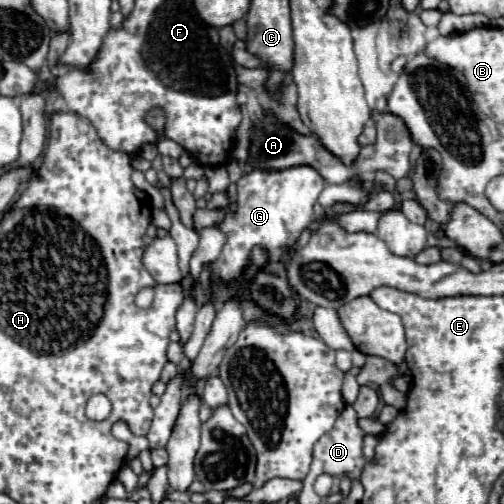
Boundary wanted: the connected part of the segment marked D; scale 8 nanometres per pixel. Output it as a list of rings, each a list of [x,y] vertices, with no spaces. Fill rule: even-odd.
[[[346,405],[344,411],[340,413],[340,417],[336,419],[334,427],[326,435],[322,435],[318,439],[318,443],[314,445],[312,467],[310,467],[308,477],[304,479],[304,491],[308,491],[310,483],[314,483],[314,477],[318,477],[322,473],[338,475],[338,477],[342,477],[344,473],[348,473],[350,479],[358,479],[360,471],[364,467],[364,461],[366,461],[364,453],[362,453],[362,437],[364,437],[364,431],[358,427],[358,415],[352,409],[352,405]]]

